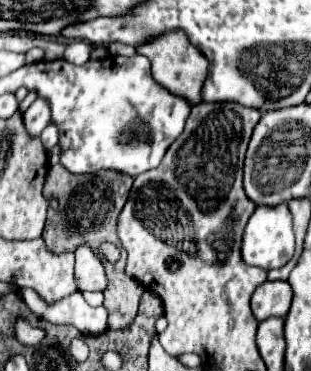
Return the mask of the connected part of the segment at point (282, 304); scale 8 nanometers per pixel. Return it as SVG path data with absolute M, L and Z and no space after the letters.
M266 281L252 295L252 311L258 321L268 317L284 317L290 309L292 287L288 281Z

